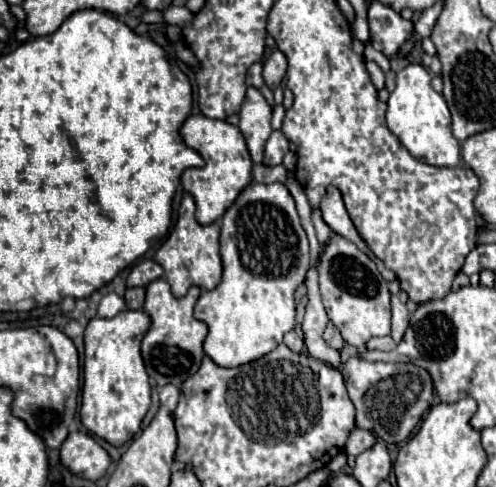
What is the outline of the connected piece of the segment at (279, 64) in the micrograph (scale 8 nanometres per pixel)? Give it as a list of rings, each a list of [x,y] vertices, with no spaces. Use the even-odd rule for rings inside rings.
[[[275,49],[265,61],[263,61],[263,79],[271,89],[277,89],[287,73],[287,57]]]

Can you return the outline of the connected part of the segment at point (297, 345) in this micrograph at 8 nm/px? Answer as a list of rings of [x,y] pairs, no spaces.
[[[297,327],[297,329],[293,329],[293,331],[289,331],[287,335],[285,335],[285,345],[291,349],[291,351],[295,351],[295,353],[303,353],[303,333],[301,333],[301,329]]]

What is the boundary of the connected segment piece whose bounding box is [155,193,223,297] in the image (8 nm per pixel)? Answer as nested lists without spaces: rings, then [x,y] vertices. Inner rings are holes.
[[[185,193],[179,205],[177,223],[169,233],[167,241],[157,249],[155,261],[165,269],[165,279],[171,285],[175,297],[183,297],[191,285],[201,289],[213,289],[221,281],[223,265],[219,255],[219,225],[201,225],[195,219],[195,199]]]

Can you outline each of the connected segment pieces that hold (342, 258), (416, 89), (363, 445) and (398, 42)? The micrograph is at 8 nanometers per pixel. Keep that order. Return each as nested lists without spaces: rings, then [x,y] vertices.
[[[331,233],[327,241],[321,263],[319,263],[319,291],[331,323],[341,331],[343,339],[349,345],[359,349],[371,337],[389,335],[391,329],[391,293],[387,281],[377,271],[377,265],[353,245],[353,241],[345,241],[345,237]]]
[[[409,63],[397,73],[395,91],[387,101],[387,125],[415,159],[439,167],[455,167],[459,163],[459,141],[451,133],[449,107],[443,95],[431,87],[431,75],[423,65]]]
[[[355,425],[353,431],[351,431],[349,437],[347,437],[345,453],[349,453],[349,455],[359,455],[359,453],[363,453],[365,449],[369,449],[373,443],[375,443],[373,433],[369,433],[367,429],[361,429],[361,427]]]
[[[373,1],[369,7],[371,43],[389,59],[401,57],[401,47],[413,37],[413,21],[403,19],[397,11]]]

